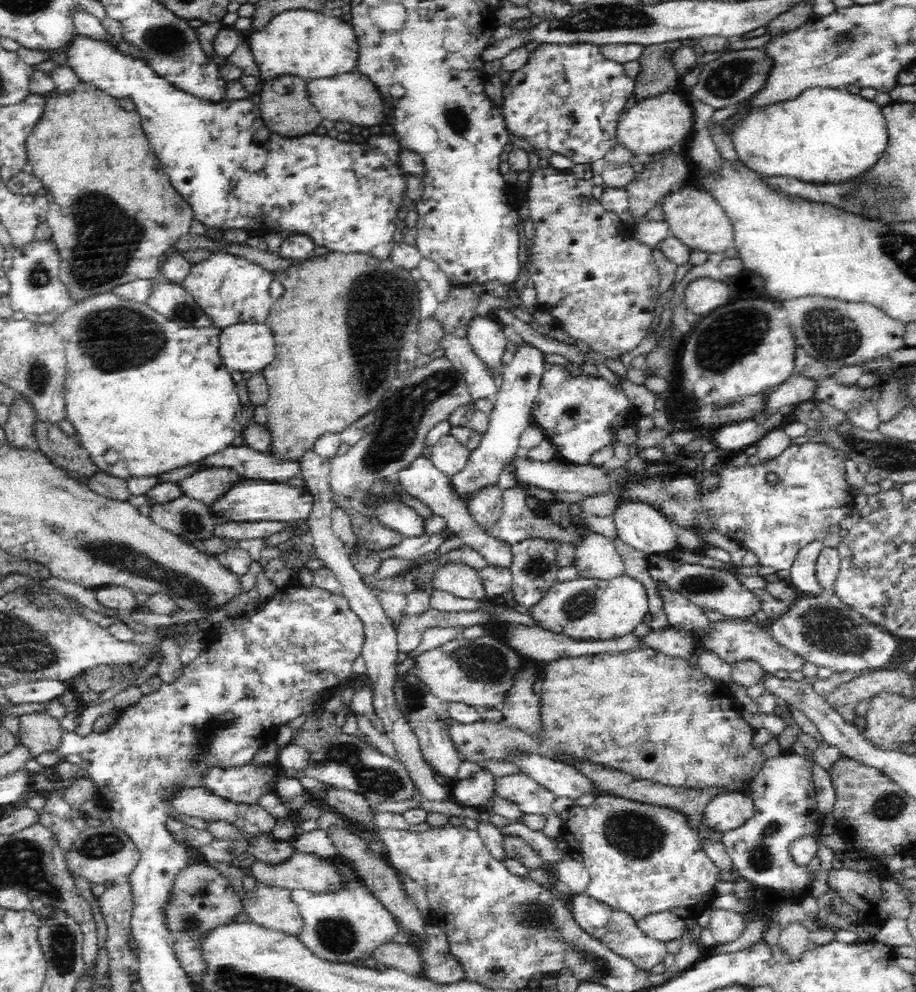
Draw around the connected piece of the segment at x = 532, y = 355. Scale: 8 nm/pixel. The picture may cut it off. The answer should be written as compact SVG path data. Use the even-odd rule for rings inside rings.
M529 342L518 346L518 351L512 356L512 362L504 365L502 370L501 388L495 396L496 402L490 416L490 428L482 436L476 450L470 454L468 464L460 474L451 477L451 483L466 501L466 494L482 486L492 486L498 483L498 476L502 474L507 463L517 454L519 440L523 438L527 427L533 425L531 409L539 394L540 382L544 372L544 352Z

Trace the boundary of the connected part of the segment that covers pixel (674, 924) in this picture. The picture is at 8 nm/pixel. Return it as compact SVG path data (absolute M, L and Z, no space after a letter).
M659 911L637 921L640 931L661 942L681 939L684 932L684 919L669 911Z

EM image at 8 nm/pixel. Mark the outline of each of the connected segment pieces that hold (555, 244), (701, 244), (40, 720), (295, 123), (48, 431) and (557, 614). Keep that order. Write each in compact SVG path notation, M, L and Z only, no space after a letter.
M541 163L535 173L531 174L529 179L531 185L528 189L527 200L530 210L529 218L533 221L534 236L532 236L532 262L530 262L530 285L537 291L538 308L548 311L552 314L552 326L561 328L571 338L571 342L582 341L590 347L591 352L598 353L606 358L619 359L625 352L630 352L632 348L636 348L645 336L648 336L652 318L654 318L654 308L658 304L659 284L661 283L661 274L659 266L656 264L656 249L648 246L646 243L638 242L636 238L624 238L622 228L620 228L619 214L611 213L606 210L603 204L594 198L592 189L594 188L591 179L584 179L574 174L570 174L568 170L557 170L547 163Z
M680 187L664 197L662 210L670 234L692 250L702 250L707 253L725 252L734 246L734 229L730 219L710 194L696 188Z
M46 709L22 714L18 716L18 720L18 742L24 743L30 749L32 757L54 750L66 730L61 721L46 713Z
M294 75L265 79L257 105L262 124L266 125L266 129L286 138L298 138L314 133L320 126L323 118L306 96L306 82L306 79Z
M36 421L34 434L40 451L64 471L77 472L81 478L89 478L102 472L98 466L94 465L94 460L90 459L88 451L79 441L75 440L75 437L64 434L59 426Z
M620 574L614 578L574 578L574 580L557 580L546 591L537 605L531 607L532 618L536 625L546 630L552 630L558 634L565 634L572 638L600 639L620 638L634 631L640 622L644 622L644 616L648 614L648 592L642 582L630 575Z

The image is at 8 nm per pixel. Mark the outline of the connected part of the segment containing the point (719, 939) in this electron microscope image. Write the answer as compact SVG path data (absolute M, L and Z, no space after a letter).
M712 909L712 916L707 925L717 945L734 942L745 930L748 922L736 912L725 909Z

